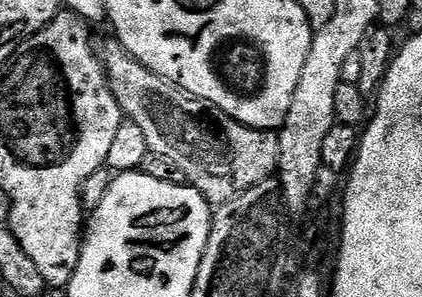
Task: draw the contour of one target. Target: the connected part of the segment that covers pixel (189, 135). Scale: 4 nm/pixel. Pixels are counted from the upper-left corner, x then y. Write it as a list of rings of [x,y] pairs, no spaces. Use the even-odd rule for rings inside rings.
[[[118,41],[111,42],[105,45],[104,51],[102,47],[102,62],[104,70],[108,72],[108,84],[124,112],[125,120],[142,129],[149,152],[164,157],[172,166],[180,167],[186,172],[189,184],[199,189],[209,203],[228,203],[254,185],[267,182],[275,174],[280,159],[280,138],[275,132],[260,132],[242,126],[222,113],[222,109],[212,107],[210,101],[194,97],[189,91],[182,90],[175,83],[146,69]]]

